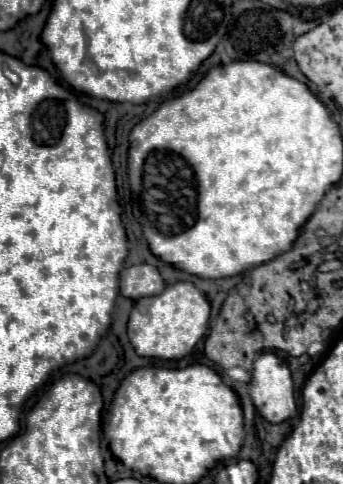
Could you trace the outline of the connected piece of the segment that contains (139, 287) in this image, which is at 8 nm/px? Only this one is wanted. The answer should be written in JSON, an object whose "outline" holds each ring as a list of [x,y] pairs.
{"outline":[[[133,265],[121,271],[121,295],[129,299],[159,295],[165,283],[153,265]]]}

